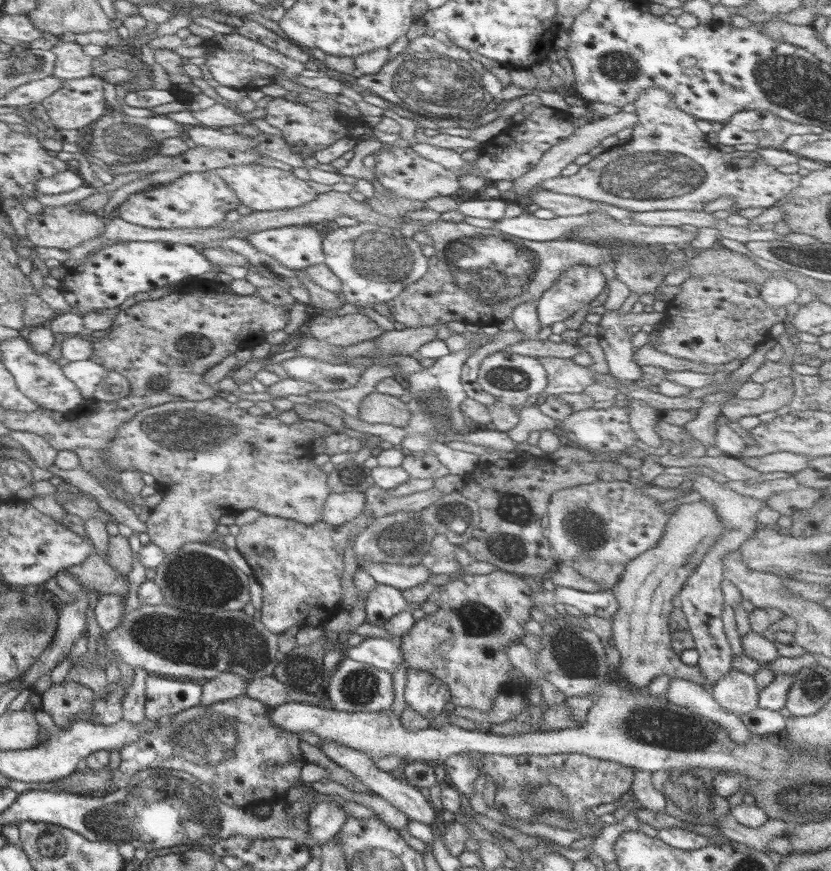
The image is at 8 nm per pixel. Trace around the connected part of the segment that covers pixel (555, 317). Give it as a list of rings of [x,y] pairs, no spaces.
[[[579,264],[565,270],[535,303],[539,328],[564,321],[577,310],[586,309],[605,285],[598,268]]]

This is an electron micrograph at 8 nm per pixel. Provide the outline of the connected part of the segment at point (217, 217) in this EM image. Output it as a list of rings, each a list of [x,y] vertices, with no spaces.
[[[189,172],[166,185],[146,188],[143,192],[129,194],[115,208],[114,215],[128,224],[152,230],[172,230],[177,228],[217,227],[227,210],[235,210],[240,202],[235,193],[215,174]]]

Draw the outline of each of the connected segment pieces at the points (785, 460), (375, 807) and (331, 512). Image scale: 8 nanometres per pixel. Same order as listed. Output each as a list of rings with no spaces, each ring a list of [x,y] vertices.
[[[773,452],[762,457],[739,457],[743,466],[754,469],[755,474],[779,471],[791,475],[803,470],[809,458],[793,452]]]
[[[335,784],[335,794],[341,794],[341,797],[349,802],[367,804],[379,816],[382,822],[388,824],[390,827],[400,829],[407,825],[408,819],[403,812],[399,812],[387,800],[375,794],[359,795],[358,793],[349,792],[349,790],[341,788],[339,784]]]
[[[347,491],[346,493],[329,493],[323,502],[320,521],[329,526],[337,527],[353,521],[365,506],[363,493]]]

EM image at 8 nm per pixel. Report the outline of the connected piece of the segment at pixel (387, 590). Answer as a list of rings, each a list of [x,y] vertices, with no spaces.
[[[376,584],[375,588],[366,594],[364,620],[373,626],[382,626],[394,614],[407,610],[407,606],[405,598],[401,596],[401,590],[385,584]]]

